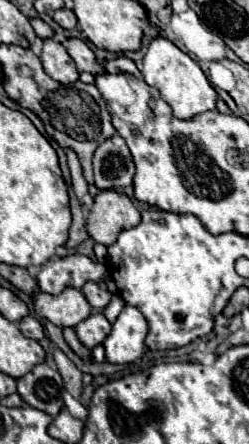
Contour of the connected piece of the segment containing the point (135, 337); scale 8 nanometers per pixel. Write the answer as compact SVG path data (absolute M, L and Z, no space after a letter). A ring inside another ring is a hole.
M125 304L117 320L113 322L111 334L105 338L105 358L113 364L137 362L143 354L143 340L147 334L147 320L135 308Z

